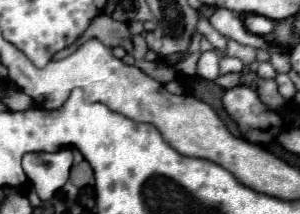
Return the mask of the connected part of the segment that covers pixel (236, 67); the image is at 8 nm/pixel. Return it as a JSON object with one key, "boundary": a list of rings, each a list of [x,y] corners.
{"boundary":[[[223,55],[221,61],[219,61],[219,71],[221,71],[221,73],[229,73],[229,71],[241,73],[241,69],[243,69],[243,63],[241,63],[239,59],[235,59],[235,57]]]}

